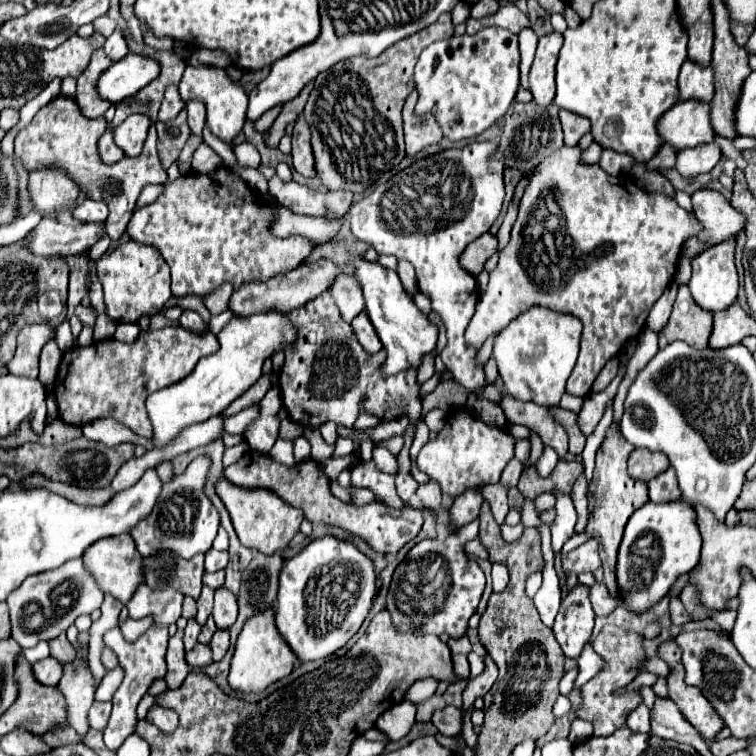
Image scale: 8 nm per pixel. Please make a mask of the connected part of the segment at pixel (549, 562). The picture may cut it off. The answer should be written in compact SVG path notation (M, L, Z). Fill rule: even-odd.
M540 525L540 531L542 531L542 553L544 553L546 567L542 571L544 583L542 583L540 591L534 595L534 603L536 603L536 609L542 617L542 621L548 627L552 627L554 617L560 609L562 591L560 591L560 581L558 581L558 575L556 575L556 569L554 569L554 551L550 547L550 527Z

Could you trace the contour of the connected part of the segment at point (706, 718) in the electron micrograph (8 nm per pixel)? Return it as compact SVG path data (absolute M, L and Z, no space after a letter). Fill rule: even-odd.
M666 641L658 647L658 657L664 659L670 667L670 673L666 677L668 681L668 697L678 705L686 721L706 739L714 739L720 729L724 727L724 721L718 719L716 711L712 711L712 705L696 687L686 685L684 681L685 671L680 661L680 647L676 647L674 641Z

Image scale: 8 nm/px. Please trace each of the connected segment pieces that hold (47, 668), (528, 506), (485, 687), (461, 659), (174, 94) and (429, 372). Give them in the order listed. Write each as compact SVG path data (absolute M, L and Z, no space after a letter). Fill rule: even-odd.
M50 655L46 659L40 659L32 669L34 669L34 675L40 683L44 685L56 685L60 681L60 663Z
M526 499L524 503L524 509L522 509L522 525L524 527L538 527L540 525L540 519L538 519L538 511L534 509L534 503L530 499Z
M490 653L484 655L484 665L486 667L484 667L484 671L478 677L468 679L468 685L464 689L464 707L462 707L462 711L466 711L474 703L476 697L482 697L484 693L488 693L490 687L492 687L492 683L498 677L498 667L496 667L496 663L494 663L494 659L492 659Z
M454 655L454 657L452 657L452 663L454 663L454 673L456 673L460 679L468 679L470 667L468 667L466 655Z
M170 85L170 87L166 89L164 101L162 101L162 107L160 107L160 113L158 113L158 121L166 123L166 121L174 119L182 109L184 109L184 101L182 101L180 95L178 95L178 87Z
M426 355L418 367L418 381L424 383L434 375L434 355Z

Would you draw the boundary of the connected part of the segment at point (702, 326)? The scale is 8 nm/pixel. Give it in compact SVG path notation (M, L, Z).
M680 285L672 315L670 315L668 323L664 325L664 329L658 333L660 347L668 345L672 339L680 339L692 347L704 349L704 347L708 347L710 327L712 327L712 313L700 309L694 303L688 287Z

